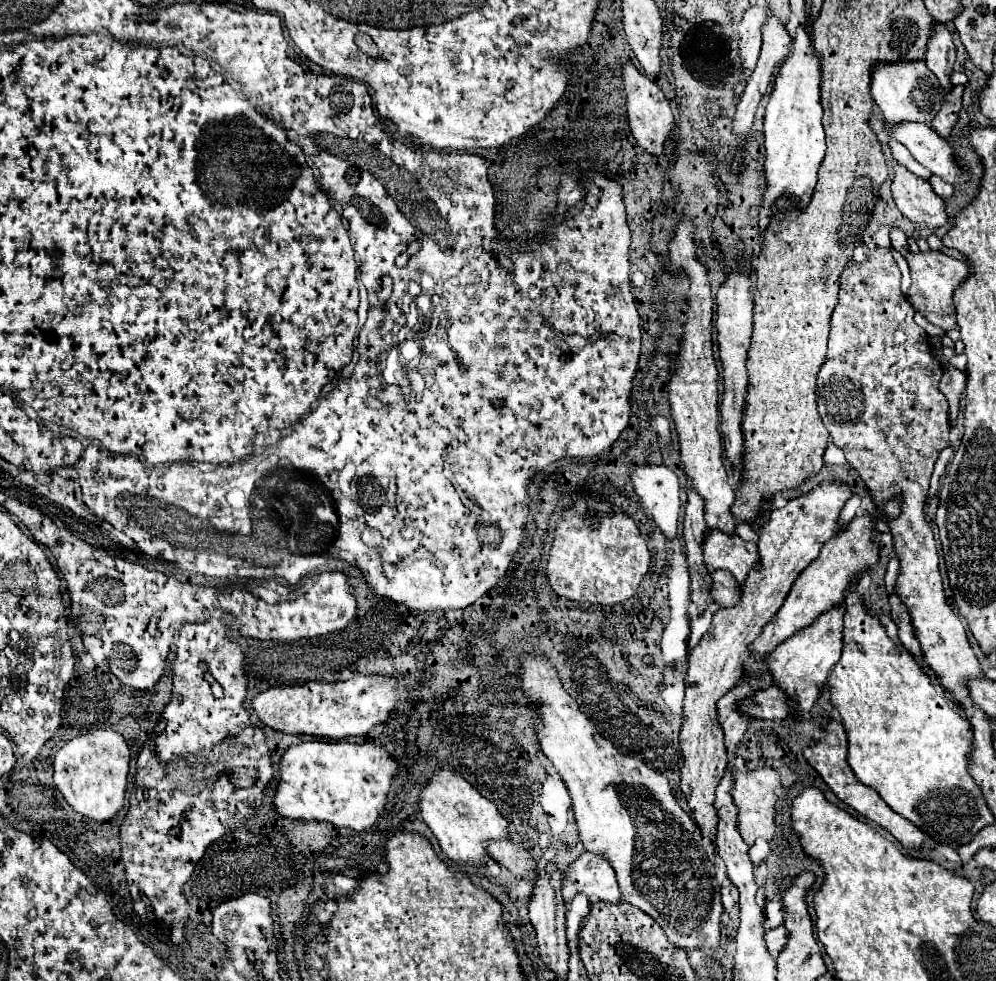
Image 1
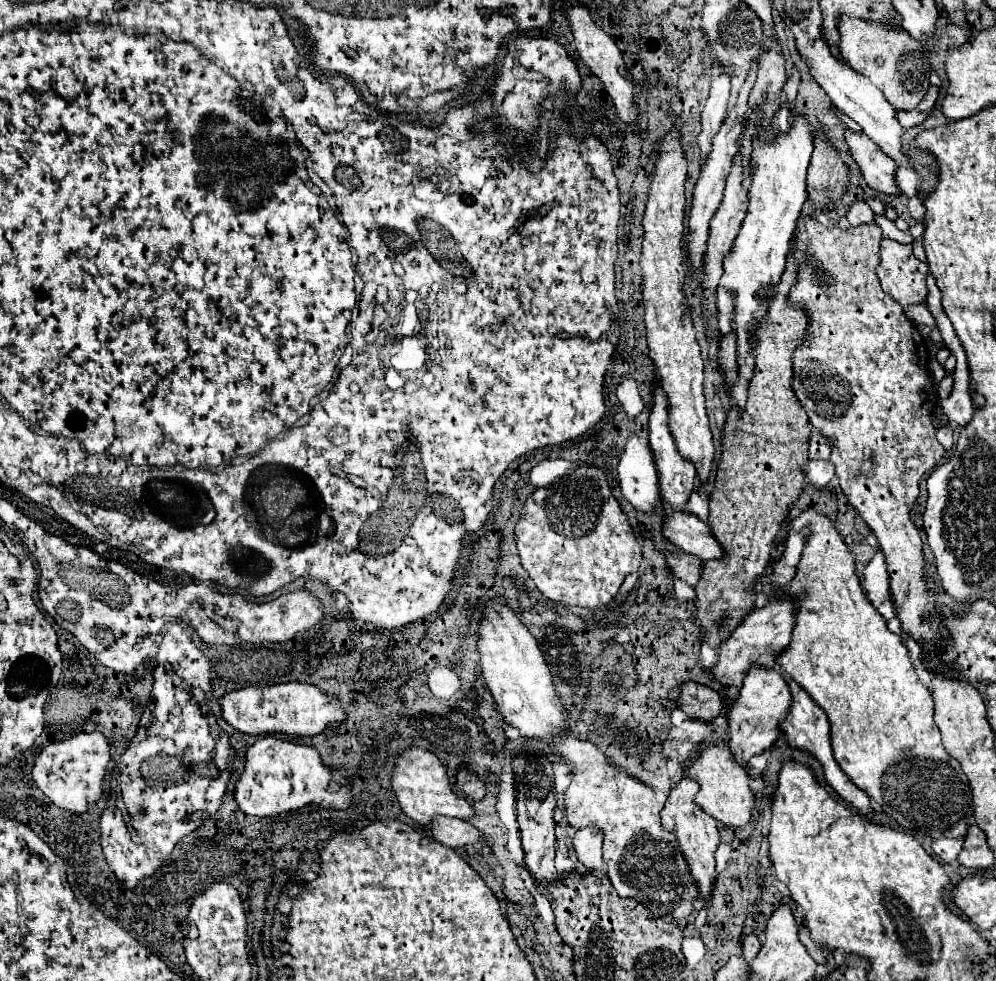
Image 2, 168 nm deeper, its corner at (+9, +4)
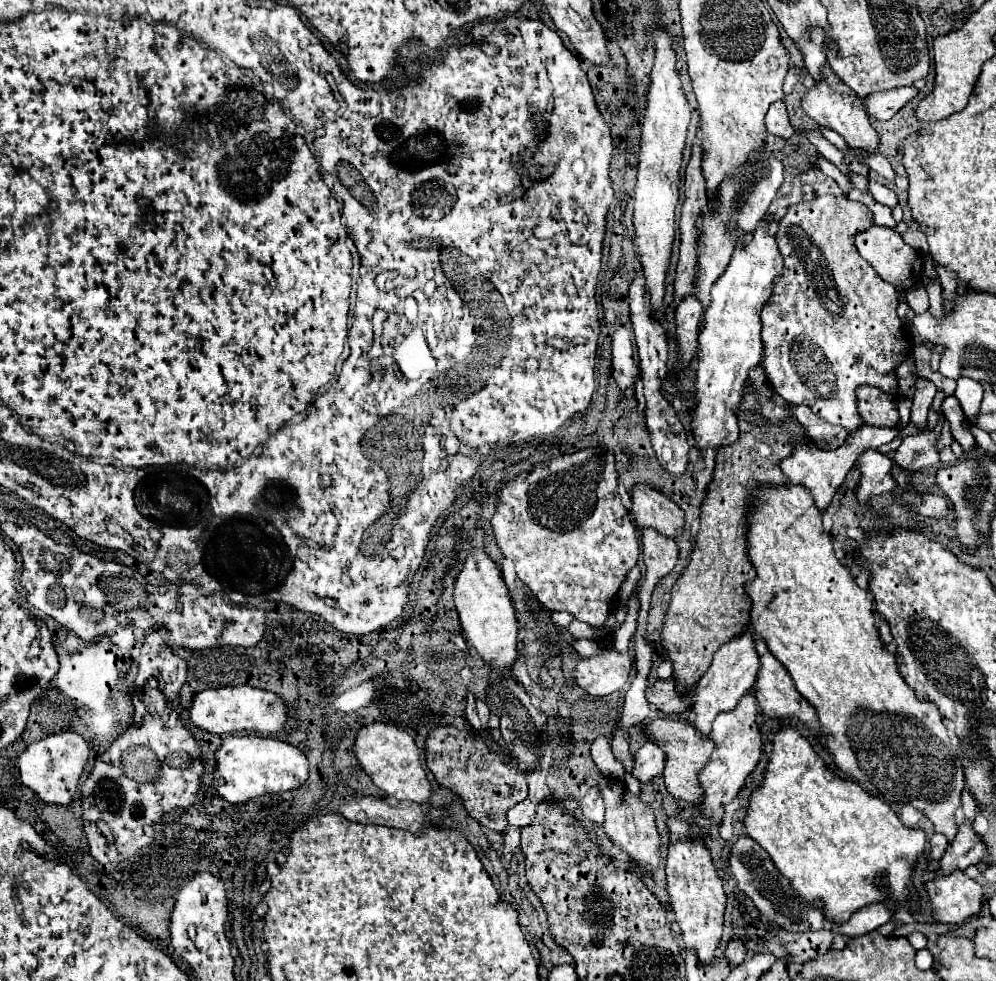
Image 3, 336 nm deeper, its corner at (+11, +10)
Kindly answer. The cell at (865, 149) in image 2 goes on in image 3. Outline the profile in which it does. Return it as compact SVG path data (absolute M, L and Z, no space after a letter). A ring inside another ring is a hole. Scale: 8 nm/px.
M825 65L825 77L821 77L821 81L817 81L805 95L805 99L801 101L803 111L817 121L819 125L825 125L833 131L837 131L853 149L865 149L867 153L877 153L877 133L873 131L869 117L865 113L863 101L859 101L859 97L845 85L839 81L839 77L831 71L829 65Z

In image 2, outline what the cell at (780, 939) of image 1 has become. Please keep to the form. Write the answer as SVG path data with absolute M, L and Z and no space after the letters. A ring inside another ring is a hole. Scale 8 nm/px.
M751 933L743 939L743 957L747 961L751 961L757 953L759 953L759 947L761 947L761 941L759 941L759 935L757 933Z

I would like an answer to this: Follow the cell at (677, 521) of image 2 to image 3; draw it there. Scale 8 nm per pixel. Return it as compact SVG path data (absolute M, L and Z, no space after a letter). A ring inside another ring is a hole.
M643 483L631 489L631 515L635 525L653 527L667 537L683 531L683 511L669 497Z

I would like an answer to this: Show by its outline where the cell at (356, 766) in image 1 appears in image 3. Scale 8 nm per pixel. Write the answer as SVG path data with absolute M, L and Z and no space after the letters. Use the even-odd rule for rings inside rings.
M259 735L227 737L215 751L215 775L213 787L229 803L245 803L251 797L265 793L281 793L301 787L307 781L307 757L303 751L291 747L285 741Z

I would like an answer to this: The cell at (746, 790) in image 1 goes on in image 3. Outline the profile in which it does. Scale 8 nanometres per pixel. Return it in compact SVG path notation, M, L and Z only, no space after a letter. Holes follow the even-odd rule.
M655 717L643 723L643 735L645 739L661 745L661 749L665 749L665 769L663 769L663 781L667 791L681 801L687 803L699 803L701 801L701 787L697 781L697 773L701 767L705 767L705 763L709 761L711 753L713 753L713 741L707 739L699 739L697 729L693 725L689 725L687 721L681 719L671 719L671 717Z

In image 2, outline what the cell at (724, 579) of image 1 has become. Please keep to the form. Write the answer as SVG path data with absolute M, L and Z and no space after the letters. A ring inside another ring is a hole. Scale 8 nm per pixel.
M675 553L667 555L667 563L673 571L673 575L685 583L689 583L691 587L695 587L701 579L701 571L703 571L703 561L695 555L685 555L685 557L677 557Z

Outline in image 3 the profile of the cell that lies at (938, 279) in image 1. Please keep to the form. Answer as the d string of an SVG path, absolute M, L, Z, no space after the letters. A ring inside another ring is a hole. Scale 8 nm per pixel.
M871 225L869 229L857 233L855 247L857 247L859 255L873 265L873 269L879 273L879 277L885 279L887 283L891 283L897 291L907 291L921 279L921 273L923 273L921 255L913 247L909 247L897 231L893 231L889 227Z

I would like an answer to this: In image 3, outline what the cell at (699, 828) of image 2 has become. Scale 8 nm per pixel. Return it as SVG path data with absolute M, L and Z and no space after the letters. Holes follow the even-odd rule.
M691 839L671 841L665 871L667 871L667 895L675 913L675 921L681 927L683 947L691 949L697 955L699 965L709 965L721 941L723 911L727 901L723 883L717 877L711 855L705 845L693 843Z

